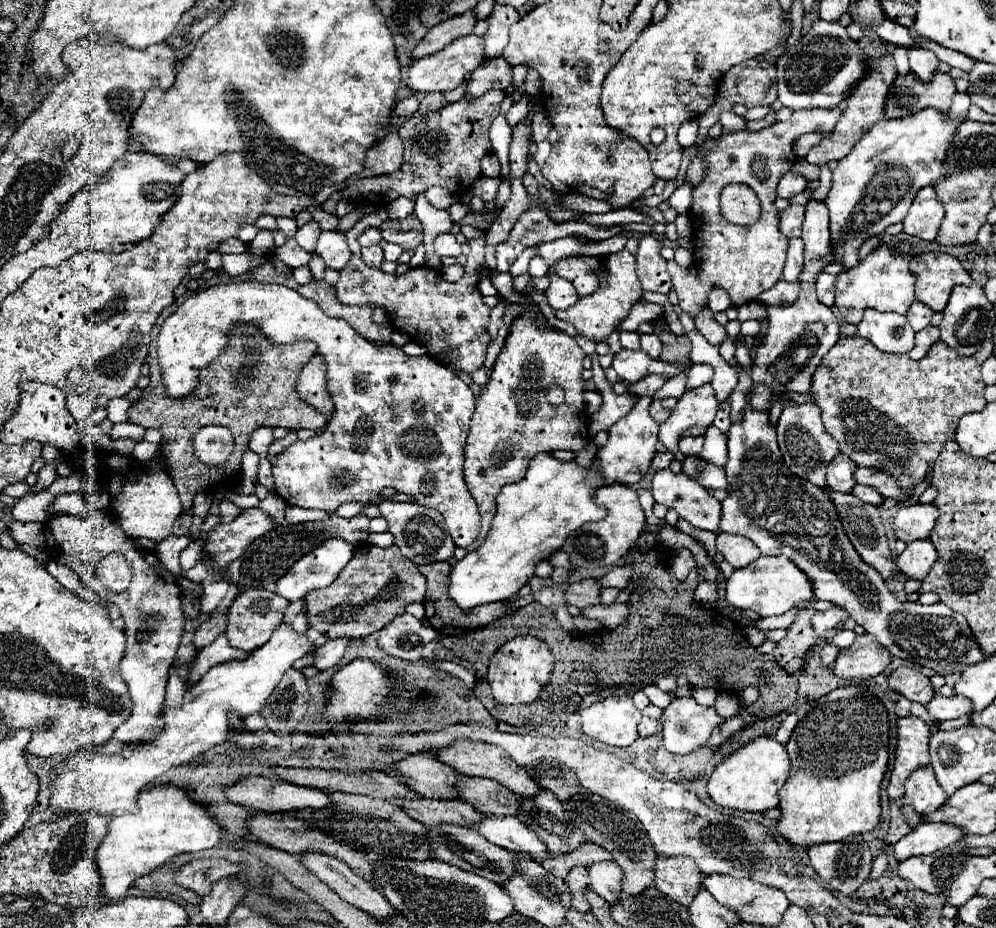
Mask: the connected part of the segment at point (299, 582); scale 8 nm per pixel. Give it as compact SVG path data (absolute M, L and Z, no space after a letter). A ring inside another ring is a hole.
M328 539L318 549L304 555L290 571L278 579L276 593L290 603L302 601L310 591L328 587L352 559L354 545L342 539Z

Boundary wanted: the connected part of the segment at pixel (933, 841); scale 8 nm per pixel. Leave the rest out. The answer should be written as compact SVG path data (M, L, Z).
M926 821L896 843L894 857L902 861L908 857L916 857L916 855L932 855L938 849L944 849L956 841L962 841L964 835L966 833L960 827L954 827L952 823L928 823Z

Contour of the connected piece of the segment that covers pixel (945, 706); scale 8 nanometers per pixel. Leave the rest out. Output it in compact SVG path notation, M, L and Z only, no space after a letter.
M936 695L926 705L926 709L930 711L930 715L934 715L934 719L946 721L946 719L956 719L956 717L962 717L962 715L970 715L972 713L970 711L972 709L972 703L964 695L952 695L952 697Z

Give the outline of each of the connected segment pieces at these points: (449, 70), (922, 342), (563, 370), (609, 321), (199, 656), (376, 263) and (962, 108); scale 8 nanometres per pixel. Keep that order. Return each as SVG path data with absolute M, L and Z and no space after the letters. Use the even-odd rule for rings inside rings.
M468 35L464 39L456 39L454 43L450 43L442 51L414 61L410 65L410 69L408 69L408 87L414 93L430 93L430 91L442 91L444 93L444 91L452 91L466 79L466 73L470 75L478 65L484 63L484 59L486 59L486 55L484 55L484 39L482 37Z
M930 325L930 327L918 331L918 333L916 333L916 347L908 353L908 357L914 359L914 361L922 359L936 341L940 341L940 329L938 329L938 327L932 327L932 325Z
M532 315L514 319L514 323L510 327L510 335L506 337L506 345L502 347L502 351L494 363L494 369L490 373L490 381L476 399L476 411L472 415L470 433L468 433L468 441L466 441L464 479L466 479L470 495L474 497L476 505L478 505L478 511L480 511L480 533L478 533L476 541L470 547L466 547L468 551L474 551L486 539L492 517L494 517L494 499L496 499L498 491L506 483L520 481L528 469L528 461L536 453L542 453L542 451L552 453L558 449L578 453L588 443L588 439L590 439L588 427L586 427L588 415L586 415L586 405L584 405L584 397L582 397L584 395L584 379L582 379L584 357L586 357L586 353L576 345L574 337L566 335L564 331L542 329L534 323ZM550 383L558 383L566 393L566 401L558 407L550 407L546 403L546 387L550 387Z
M622 249L618 253L606 255L604 257L604 269L606 269L606 279L604 279L604 283L600 283L600 287L592 295L580 297L568 309L554 311L556 319L572 323L580 331L580 335L584 335L596 343L606 341L610 337L610 333L616 329L616 325L628 315L630 307L636 301L640 301L640 295L642 295L642 287L640 287L640 281L636 277L636 257L630 251Z
M226 635L216 637L208 647L198 649L198 653L196 653L196 657L190 665L188 687L196 685L210 667L214 667L218 663L226 663L226 661L240 661L240 659L246 659L246 657L248 657L246 651L238 651L238 649L230 647Z
M372 245L372 247L364 247L362 249L362 261L368 265L368 267L374 267L374 269L380 269L384 257L382 257L382 247L380 245Z
M958 93L954 97L954 103L952 103L948 115L966 115L968 107L970 107L970 97L966 93Z

